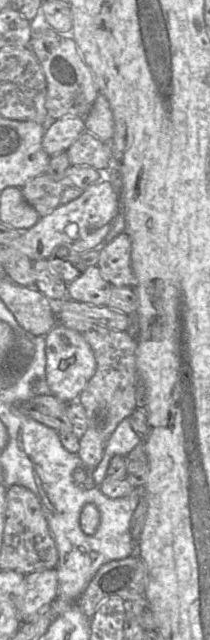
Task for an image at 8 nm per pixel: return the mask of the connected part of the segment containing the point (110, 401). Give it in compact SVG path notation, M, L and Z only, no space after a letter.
M59 311L56 320L59 324L78 331L91 346L96 359L95 374L78 397L88 419L87 430L79 439L78 456L84 468L92 471L101 462L108 440L118 424L129 418L140 403L136 368L137 340L126 331L105 328L70 311Z

